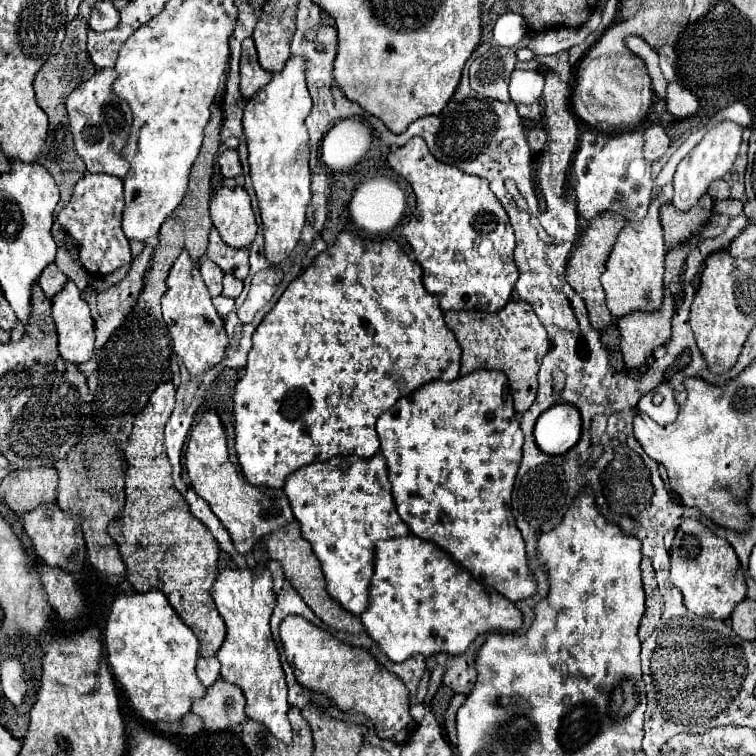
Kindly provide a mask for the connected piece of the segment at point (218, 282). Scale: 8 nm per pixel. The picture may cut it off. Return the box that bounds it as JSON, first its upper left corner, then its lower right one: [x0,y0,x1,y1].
[200,260,224,296]

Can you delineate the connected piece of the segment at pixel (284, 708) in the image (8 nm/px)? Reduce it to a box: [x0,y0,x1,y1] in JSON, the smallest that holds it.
[210,568,292,744]

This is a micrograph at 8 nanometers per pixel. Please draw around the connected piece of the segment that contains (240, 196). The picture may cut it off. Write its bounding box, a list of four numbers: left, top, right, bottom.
[210,188,256,248]

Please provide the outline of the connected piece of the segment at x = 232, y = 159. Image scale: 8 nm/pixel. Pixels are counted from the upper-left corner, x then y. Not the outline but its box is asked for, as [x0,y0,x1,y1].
[218,148,242,178]

